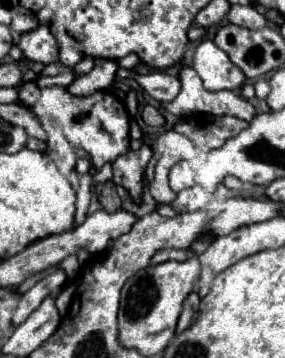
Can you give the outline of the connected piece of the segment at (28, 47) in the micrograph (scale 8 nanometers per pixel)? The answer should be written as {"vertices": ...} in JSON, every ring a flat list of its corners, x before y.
{"vertices":[[39,24,35,30,21,34,21,40,17,44,25,58,41,64,57,62,57,50,55,50,55,38,49,32,45,24]]}

